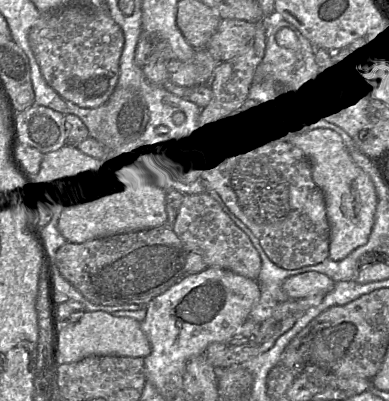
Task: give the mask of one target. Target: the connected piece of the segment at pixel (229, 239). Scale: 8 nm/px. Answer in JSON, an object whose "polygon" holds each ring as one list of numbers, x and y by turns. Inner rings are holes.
{"polygon":[[169,187,164,192,166,221,157,227,94,239,83,243,66,242,56,252,56,265,61,275,86,299,99,305,140,304,146,306,185,277,207,267,231,271,257,280,261,258,249,237,221,209,205,190]]}

